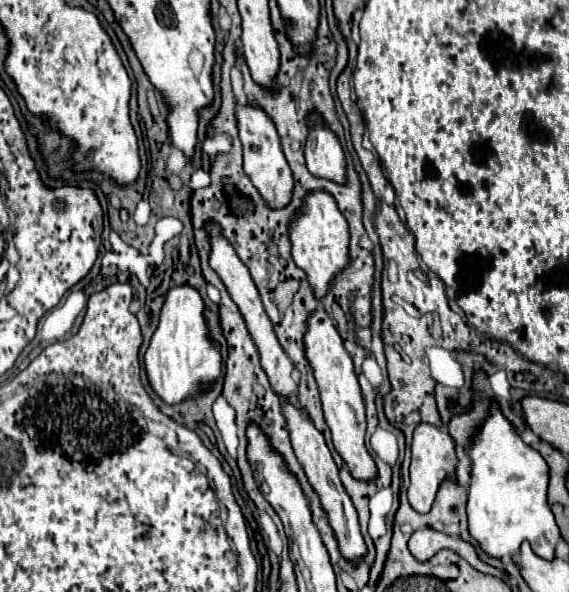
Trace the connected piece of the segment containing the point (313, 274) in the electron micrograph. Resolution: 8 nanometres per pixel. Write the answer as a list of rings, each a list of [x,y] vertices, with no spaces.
[[[312,191],[304,197],[302,215],[292,221],[290,227],[292,257],[296,265],[306,273],[310,289],[316,299],[326,297],[332,281],[350,265],[350,233],[344,215],[340,215],[336,201],[326,191]]]

